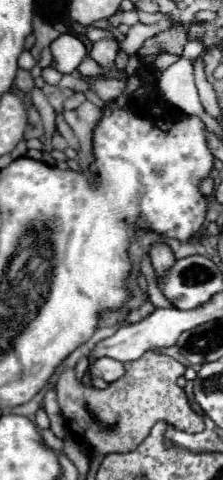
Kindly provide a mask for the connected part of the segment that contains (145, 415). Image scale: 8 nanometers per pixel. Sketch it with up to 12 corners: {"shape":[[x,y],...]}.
{"shape":[[180,361],[124,363],[106,389],[56,383],[66,427],[92,455],[134,451],[156,421],[204,431]]}

